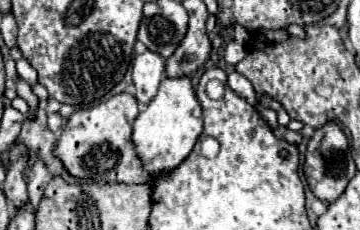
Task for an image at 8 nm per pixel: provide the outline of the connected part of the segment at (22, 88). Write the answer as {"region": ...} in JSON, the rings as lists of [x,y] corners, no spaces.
{"region":[[[19,77],[16,83],[16,90],[17,95],[26,100],[30,107],[28,112],[29,118],[34,118],[34,114],[38,108],[39,99],[33,94],[31,86]]]}

